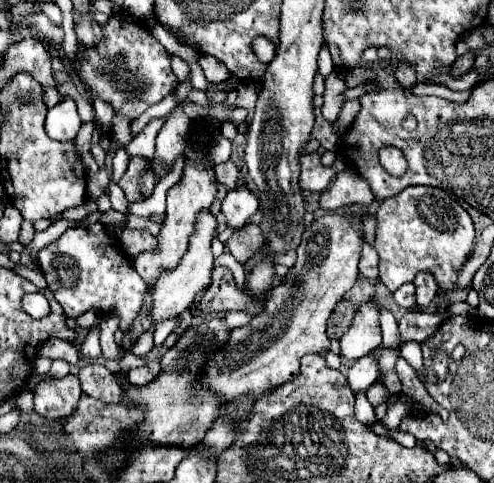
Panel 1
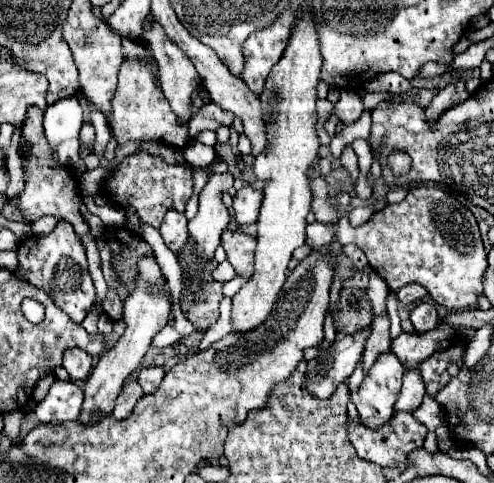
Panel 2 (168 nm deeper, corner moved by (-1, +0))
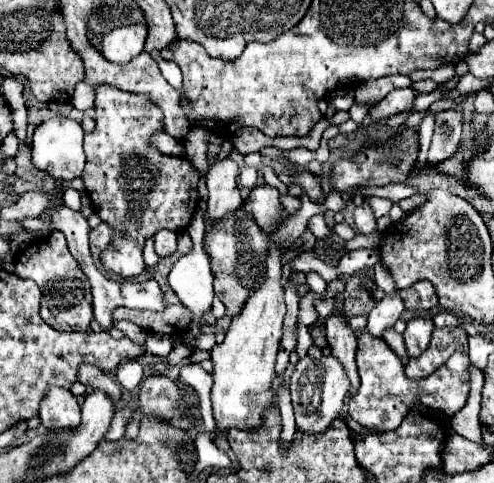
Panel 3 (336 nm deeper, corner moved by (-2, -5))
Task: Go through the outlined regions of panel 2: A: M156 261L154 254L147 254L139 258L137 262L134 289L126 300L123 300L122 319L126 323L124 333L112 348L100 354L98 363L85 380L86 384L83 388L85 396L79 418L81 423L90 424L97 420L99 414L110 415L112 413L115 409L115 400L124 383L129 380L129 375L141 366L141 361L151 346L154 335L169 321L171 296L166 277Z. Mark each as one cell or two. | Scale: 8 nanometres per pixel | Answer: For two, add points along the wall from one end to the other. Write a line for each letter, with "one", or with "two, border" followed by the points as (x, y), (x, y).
A: one

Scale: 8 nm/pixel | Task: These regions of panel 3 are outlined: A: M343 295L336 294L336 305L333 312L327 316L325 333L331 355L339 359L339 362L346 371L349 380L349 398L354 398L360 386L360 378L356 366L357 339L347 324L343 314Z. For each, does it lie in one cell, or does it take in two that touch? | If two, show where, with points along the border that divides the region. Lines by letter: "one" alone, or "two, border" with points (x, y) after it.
A: one

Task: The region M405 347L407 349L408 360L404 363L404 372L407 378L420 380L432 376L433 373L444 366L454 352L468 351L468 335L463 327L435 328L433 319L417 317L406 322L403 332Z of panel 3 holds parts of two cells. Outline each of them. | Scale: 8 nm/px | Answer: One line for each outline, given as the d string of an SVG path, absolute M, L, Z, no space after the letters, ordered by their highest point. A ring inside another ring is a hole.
M417 317L406 322L406 328L402 335L408 359L419 357L423 351L427 350L434 328L433 319L429 317Z
M463 327L434 328L427 350L419 357L410 358L404 363L407 378L420 380L432 376L444 366L454 352L468 351L468 335Z

